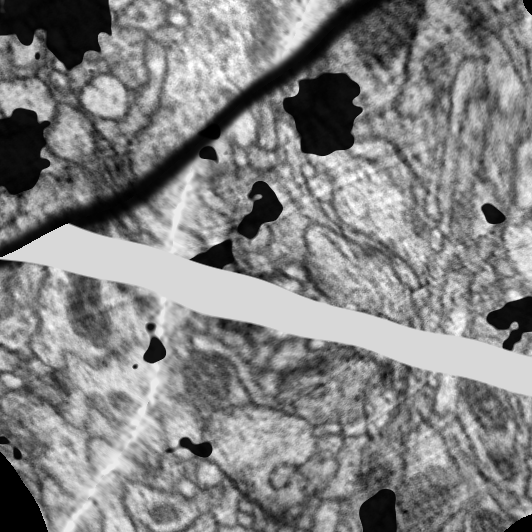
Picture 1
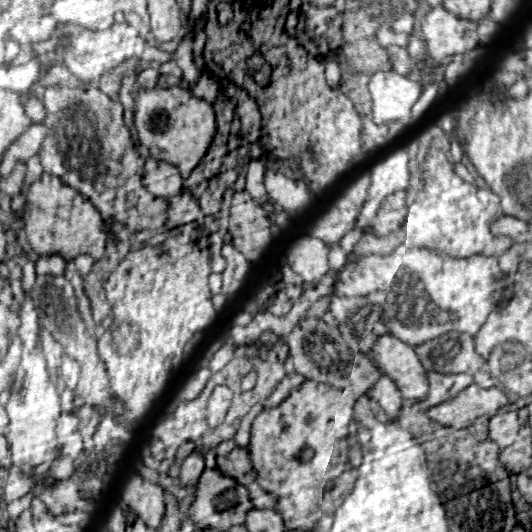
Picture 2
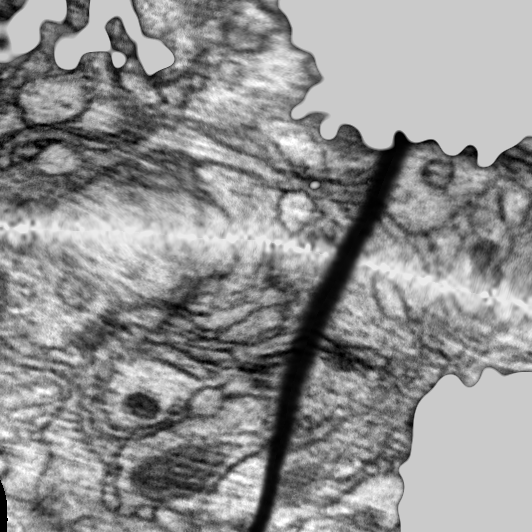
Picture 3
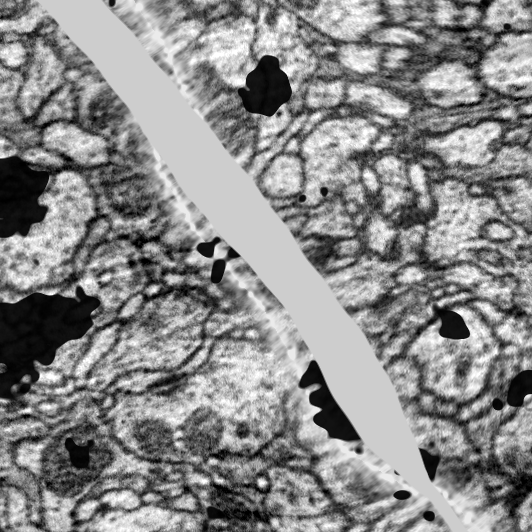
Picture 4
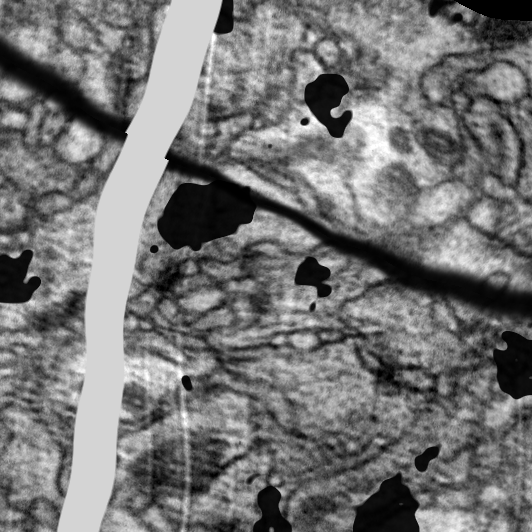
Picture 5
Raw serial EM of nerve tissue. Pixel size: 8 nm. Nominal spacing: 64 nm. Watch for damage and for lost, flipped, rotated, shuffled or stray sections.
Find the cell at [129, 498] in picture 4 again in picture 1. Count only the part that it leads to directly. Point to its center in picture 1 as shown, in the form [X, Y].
[503, 268]

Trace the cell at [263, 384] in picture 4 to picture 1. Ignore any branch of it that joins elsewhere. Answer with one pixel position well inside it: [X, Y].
[367, 200]

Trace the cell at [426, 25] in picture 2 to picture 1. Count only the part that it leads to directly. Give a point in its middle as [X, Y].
[26, 50]

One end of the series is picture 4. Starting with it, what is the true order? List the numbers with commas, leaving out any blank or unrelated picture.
4, 2, 3, 5, 1

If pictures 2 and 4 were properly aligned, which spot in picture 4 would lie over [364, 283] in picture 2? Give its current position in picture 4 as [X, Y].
[264, 128]

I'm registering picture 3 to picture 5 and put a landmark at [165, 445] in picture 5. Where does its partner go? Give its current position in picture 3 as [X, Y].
[171, 450]

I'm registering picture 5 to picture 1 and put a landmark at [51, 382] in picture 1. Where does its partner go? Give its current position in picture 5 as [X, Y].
[362, 81]

